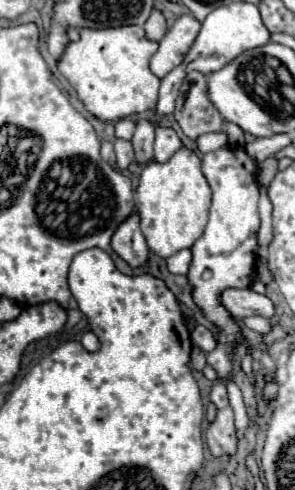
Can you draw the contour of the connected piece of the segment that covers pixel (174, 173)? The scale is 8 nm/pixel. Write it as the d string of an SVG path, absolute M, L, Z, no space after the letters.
M182 147L168 163L150 161L144 165L136 189L136 209L140 213L140 229L148 247L162 259L188 249L204 233L208 221L212 191L200 171L200 157Z

